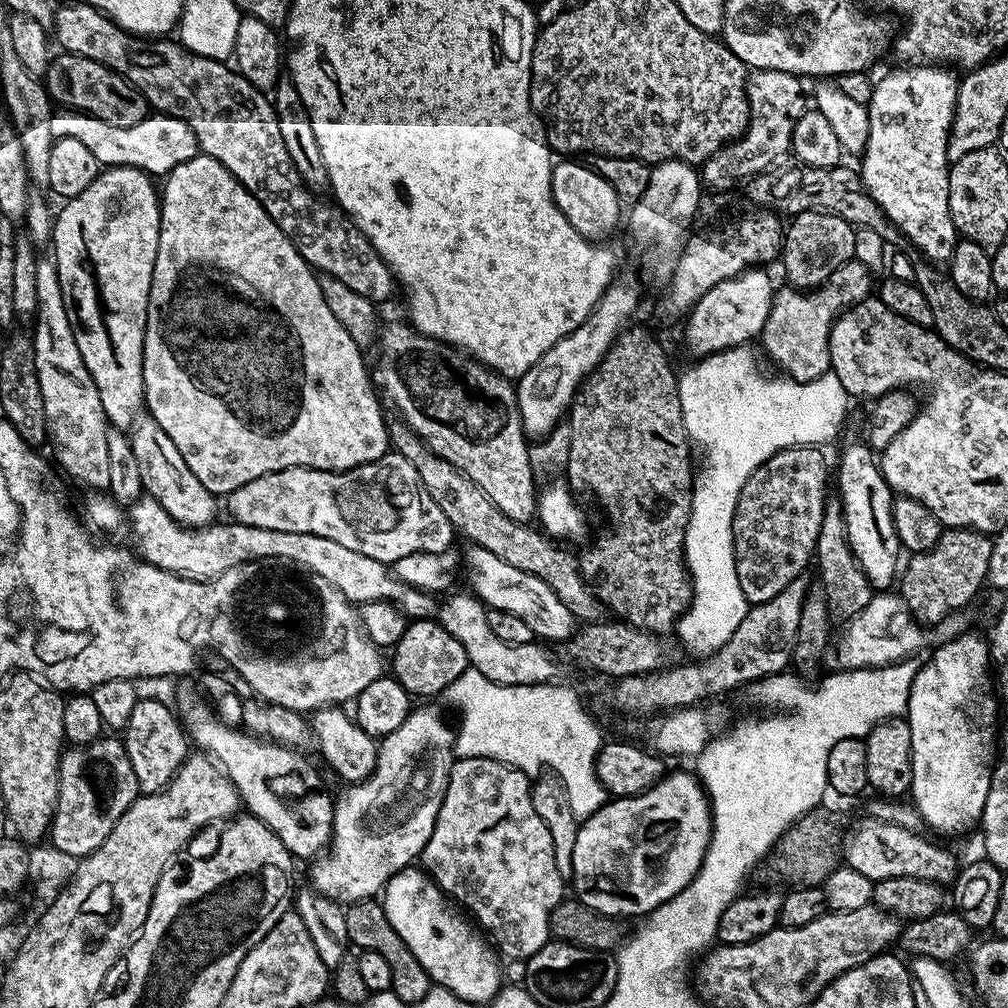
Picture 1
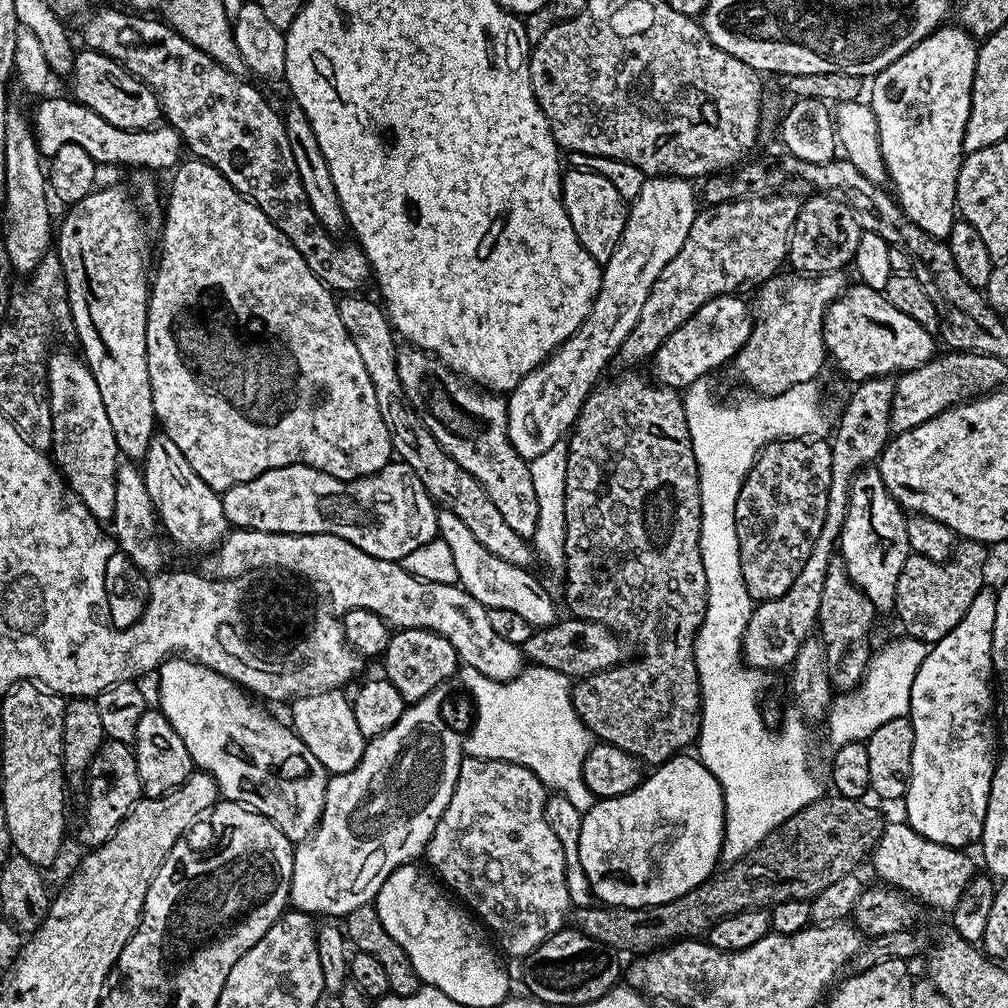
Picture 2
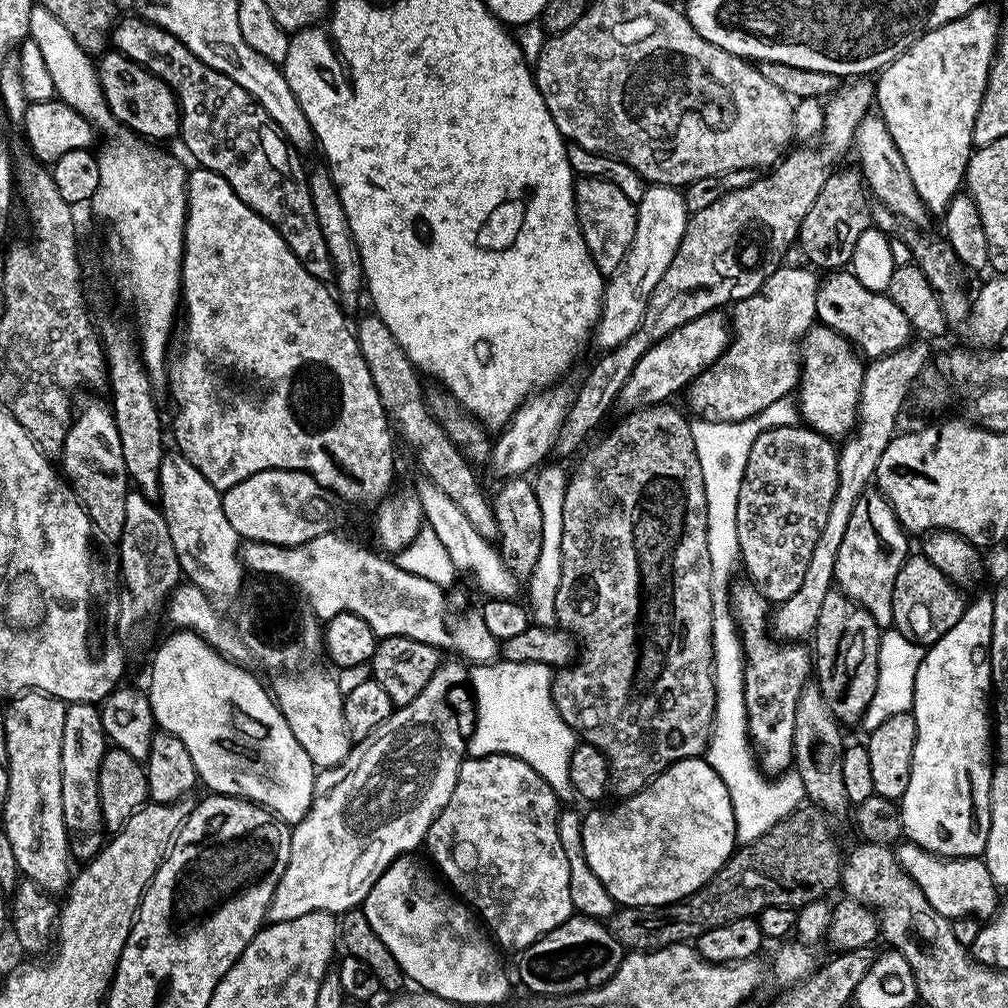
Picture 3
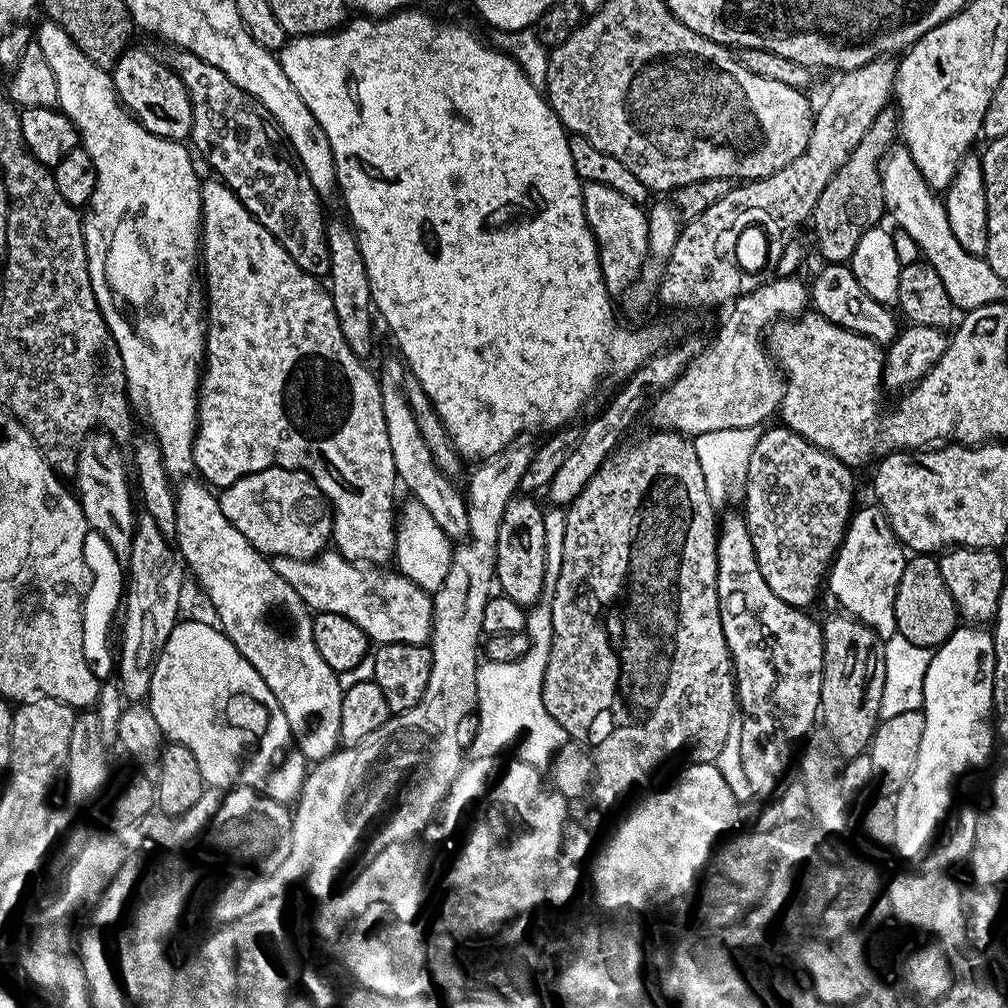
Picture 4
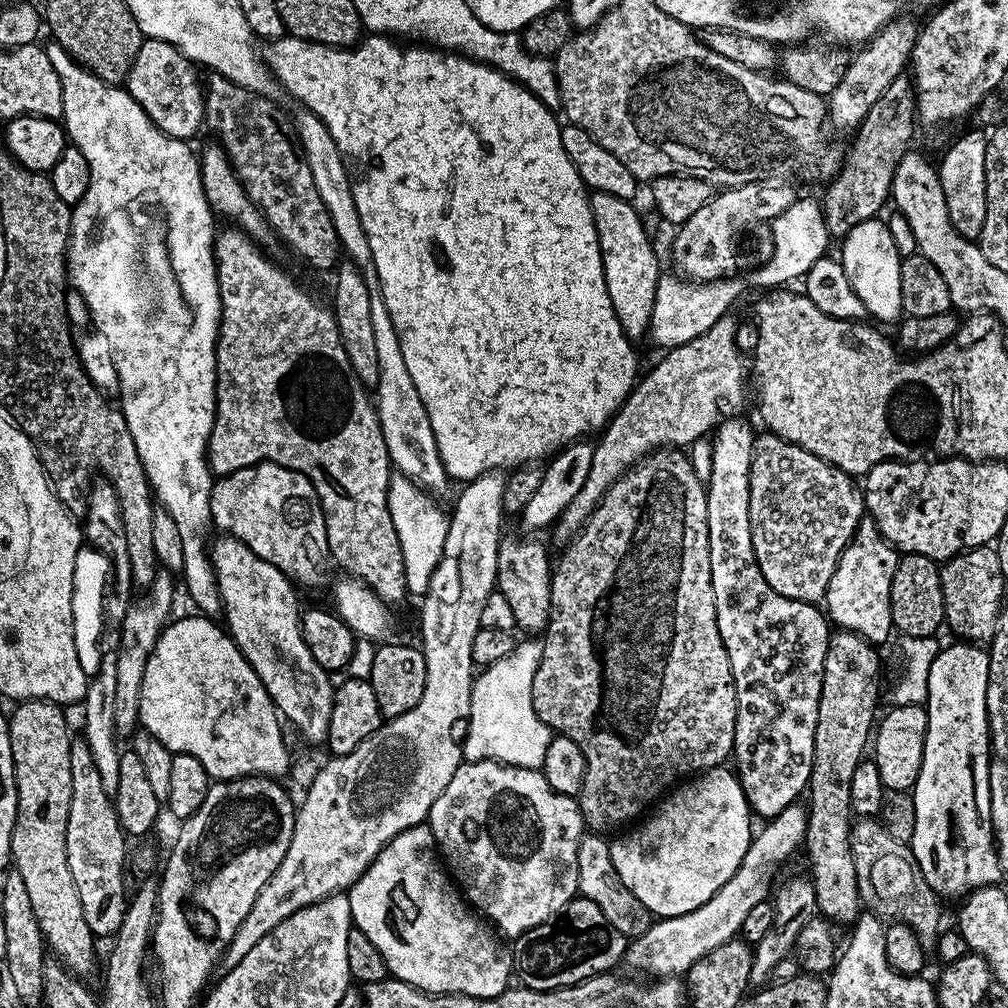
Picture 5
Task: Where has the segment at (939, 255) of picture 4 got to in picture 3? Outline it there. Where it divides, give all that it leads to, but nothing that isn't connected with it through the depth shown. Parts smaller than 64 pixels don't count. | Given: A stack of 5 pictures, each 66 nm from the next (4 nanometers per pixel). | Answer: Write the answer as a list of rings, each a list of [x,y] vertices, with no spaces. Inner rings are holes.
[[[879,114],[865,116],[858,126],[854,141],[854,152],[860,155],[859,171],[862,173],[866,188],[873,197],[876,196],[883,207],[888,208],[901,221],[917,226],[927,225],[930,213],[922,202],[918,190],[914,190],[914,182],[910,179],[910,170],[906,170],[906,162],[902,162],[902,154],[898,154],[898,146],[894,146],[894,138],[890,138],[888,127]]]

